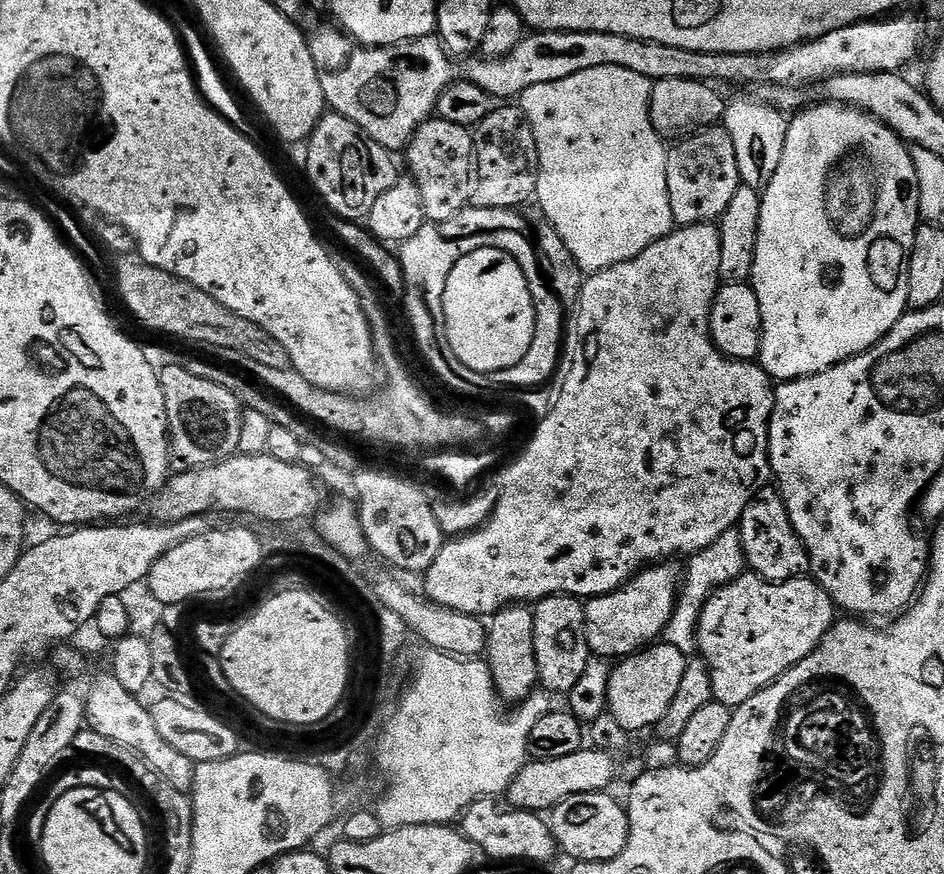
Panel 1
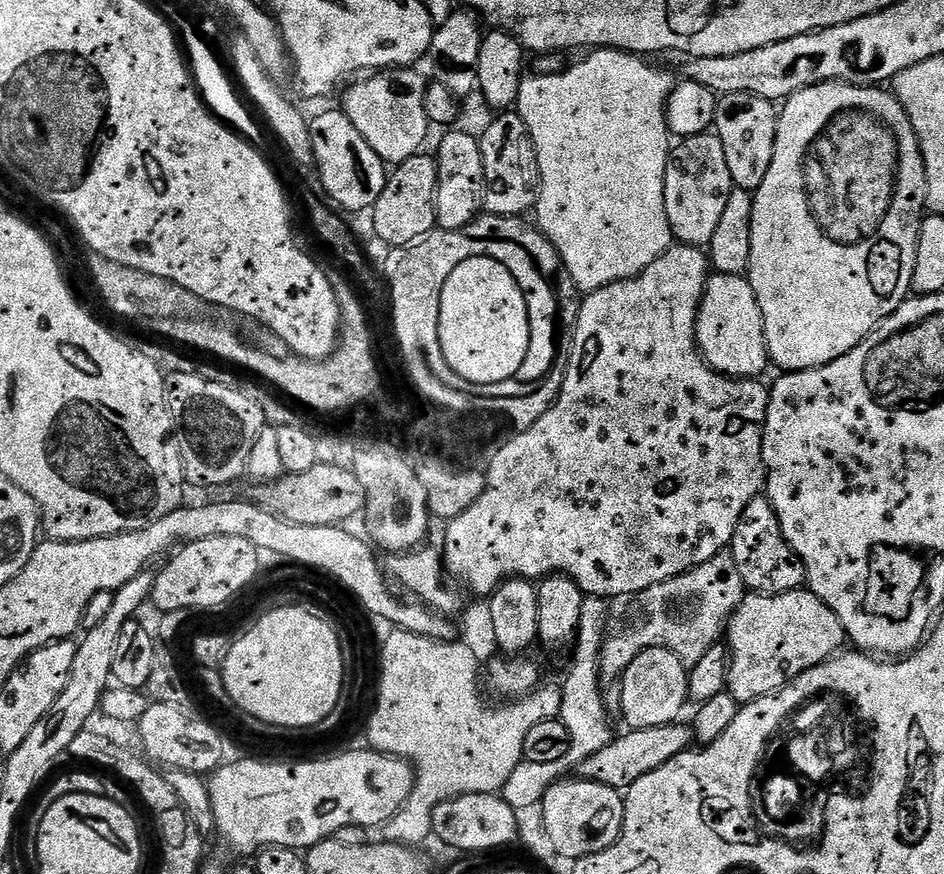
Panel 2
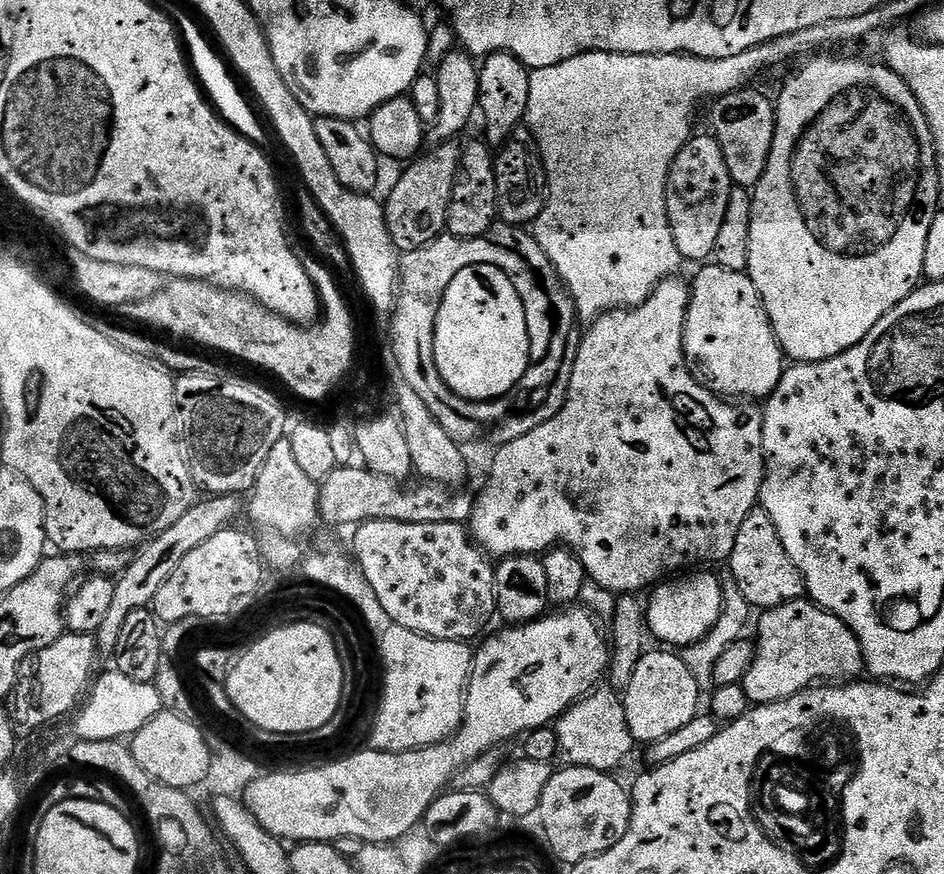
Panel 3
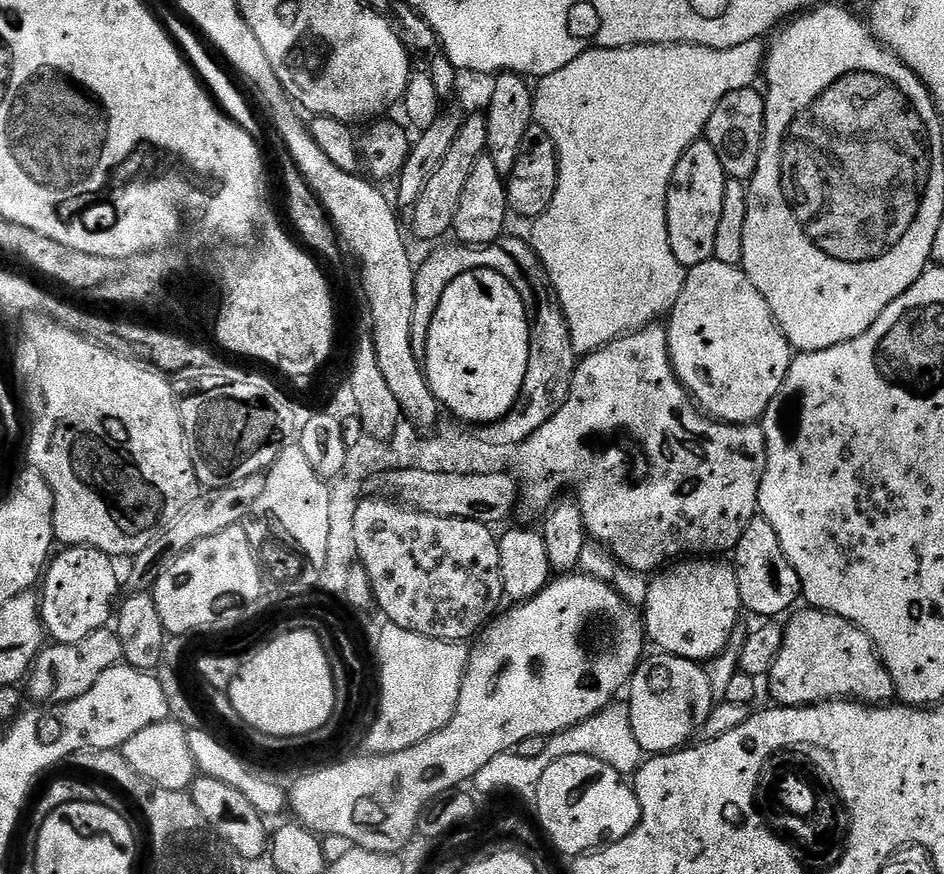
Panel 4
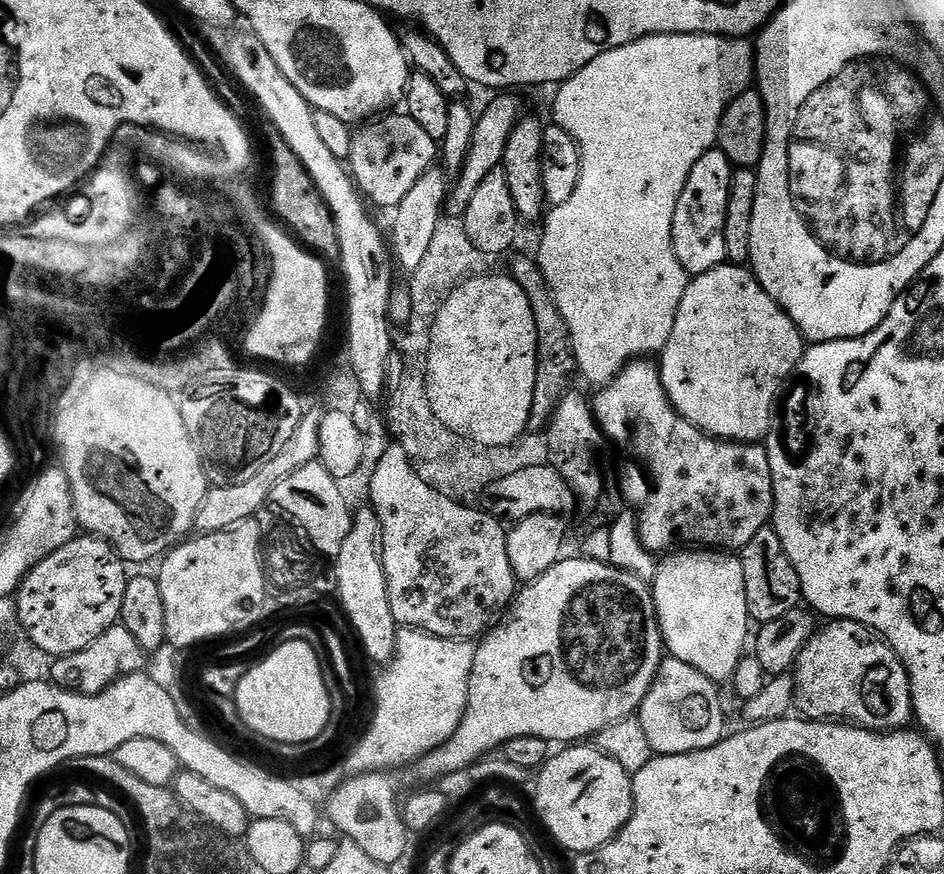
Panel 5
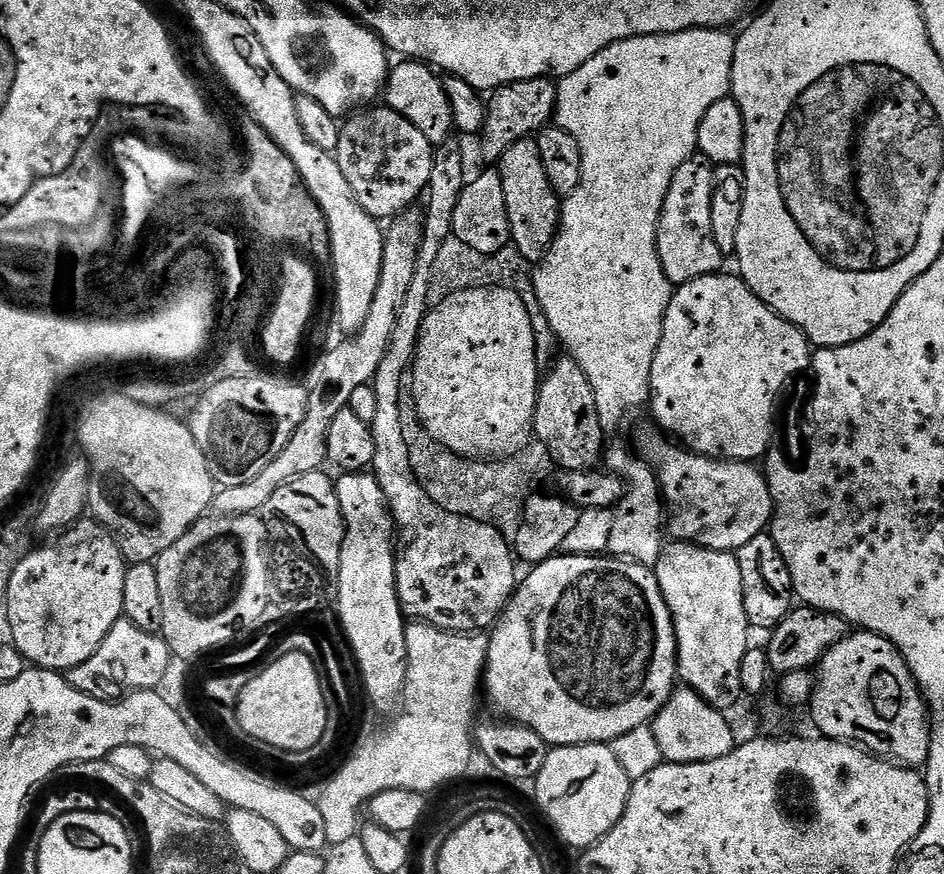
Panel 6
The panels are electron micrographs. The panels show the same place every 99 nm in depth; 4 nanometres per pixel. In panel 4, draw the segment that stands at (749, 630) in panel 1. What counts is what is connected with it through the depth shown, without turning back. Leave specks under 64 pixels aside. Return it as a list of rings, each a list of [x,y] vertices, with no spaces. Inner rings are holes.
[[[811,606],[805,609],[805,612],[793,611],[784,624],[778,658],[766,677],[776,699],[773,701],[782,708],[804,708],[807,704],[821,704],[823,700],[887,705],[896,696],[896,684],[880,661],[870,637],[846,618]]]

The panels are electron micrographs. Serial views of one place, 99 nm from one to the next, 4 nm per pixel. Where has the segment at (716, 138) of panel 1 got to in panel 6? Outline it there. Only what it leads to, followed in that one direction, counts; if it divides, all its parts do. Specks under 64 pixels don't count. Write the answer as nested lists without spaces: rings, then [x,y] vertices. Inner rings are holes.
[[[699,154],[686,158],[678,166],[678,174],[674,174],[674,182],[670,182],[656,231],[656,253],[666,278],[674,286],[717,275],[721,271],[720,263],[726,260],[725,253],[718,250],[718,242],[714,242],[714,226],[710,223],[715,185],[712,161]]]

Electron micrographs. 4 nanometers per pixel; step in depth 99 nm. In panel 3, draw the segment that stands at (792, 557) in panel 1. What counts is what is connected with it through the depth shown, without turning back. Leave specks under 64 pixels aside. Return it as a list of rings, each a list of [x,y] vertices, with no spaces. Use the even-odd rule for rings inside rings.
[[[762,506],[754,507],[750,514],[746,514],[746,522],[742,522],[742,530],[738,530],[738,538],[734,542],[731,564],[730,574],[738,590],[742,590],[742,598],[746,598],[753,609],[776,608],[805,595],[802,574],[798,566],[790,562],[790,554],[786,554],[786,546],[782,546],[782,538],[778,538],[778,530],[774,530],[774,522]]]

